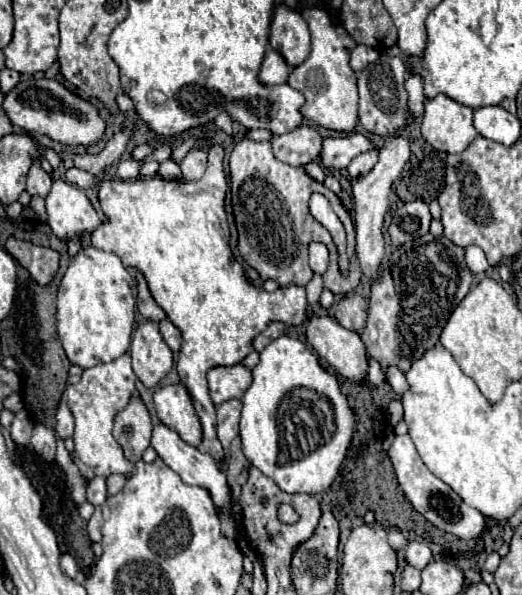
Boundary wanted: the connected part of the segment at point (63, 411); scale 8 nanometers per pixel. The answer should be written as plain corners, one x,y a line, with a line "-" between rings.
65,399
59,403
59,407
57,407
57,411
55,411
55,417
57,417
57,427
55,427
57,435
59,435
61,439
71,437
71,435
73,435
75,421
73,421
73,413
71,413
71,409
69,409
69,405
67,405

